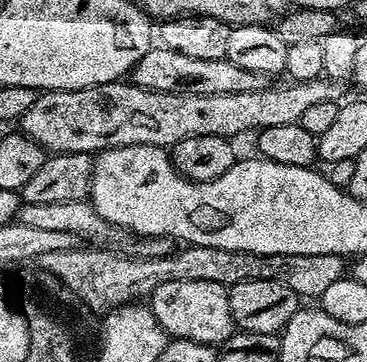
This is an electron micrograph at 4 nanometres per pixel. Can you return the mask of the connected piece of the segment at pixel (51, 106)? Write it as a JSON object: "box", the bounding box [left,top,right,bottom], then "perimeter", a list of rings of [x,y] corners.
{"box":[18,78,346,154],"perimeter":[[[321,78],[310,82],[288,82],[285,85],[285,88],[266,86],[258,92],[247,92],[246,94],[214,94],[213,96],[155,92],[140,88],[131,82],[95,84],[82,90],[66,90],[65,92],[41,91],[37,95],[34,106],[30,106],[30,110],[26,110],[26,114],[18,122],[18,128],[23,135],[40,145],[48,154],[61,152],[99,154],[105,152],[107,148],[138,146],[139,144],[167,149],[171,145],[182,142],[182,138],[202,138],[203,136],[237,138],[236,136],[250,131],[251,128],[261,130],[270,126],[278,126],[280,123],[299,122],[309,106],[327,100],[340,102],[345,99],[346,84],[342,80]]]}

